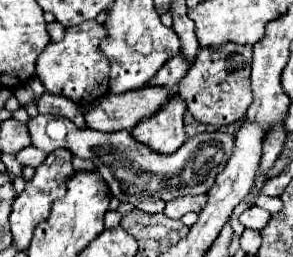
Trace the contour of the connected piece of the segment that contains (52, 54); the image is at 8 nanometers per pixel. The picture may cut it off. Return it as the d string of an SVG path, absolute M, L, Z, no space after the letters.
M94 19L68 27L66 35L58 43L50 43L36 61L36 75L40 77L46 93L62 95L78 105L88 105L108 93L110 63L100 51L100 41L106 35L106 27Z

